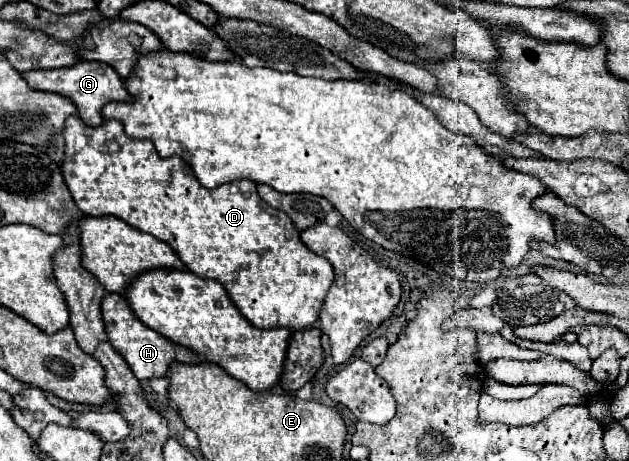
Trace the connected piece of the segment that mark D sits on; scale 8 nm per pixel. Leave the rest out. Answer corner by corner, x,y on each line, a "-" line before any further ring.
70,115
64,123
64,141
62,175
84,215
112,215
168,243
192,273
204,279
220,281
232,303
254,327
290,327
292,331
298,331
314,325
324,297
334,281
332,265
328,259
312,253
302,243
300,233
294,229
294,223
286,213
262,201
254,181
240,179
218,185
216,189
206,189
180,157
174,155
162,159
152,141
130,139
124,133
124,125
116,119
108,119
98,127
88,127
78,115

